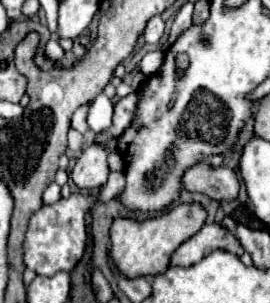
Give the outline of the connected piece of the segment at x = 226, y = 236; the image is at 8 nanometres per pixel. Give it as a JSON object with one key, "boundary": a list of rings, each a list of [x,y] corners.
{"boundary":[[[210,223],[174,251],[174,255],[170,257],[170,267],[190,267],[216,249],[224,249],[238,257],[242,257],[244,253],[240,241],[236,241],[234,235],[230,235],[224,227]]]}

